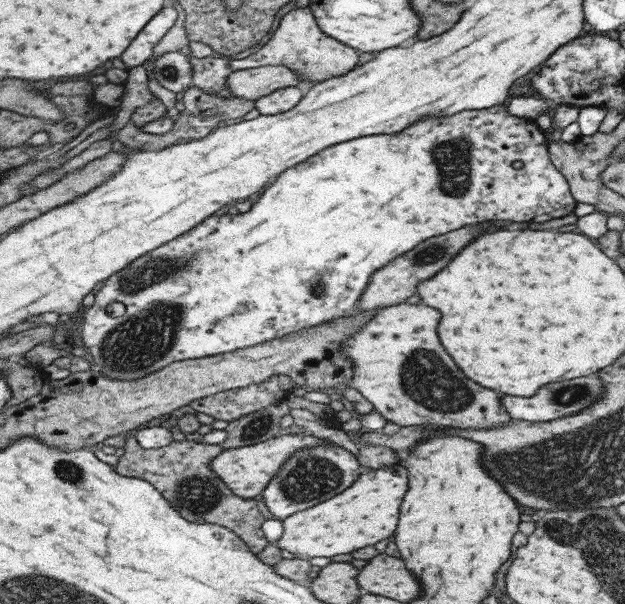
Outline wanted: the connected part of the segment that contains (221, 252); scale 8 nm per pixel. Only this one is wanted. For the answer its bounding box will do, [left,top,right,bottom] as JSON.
[80,104,575,380]

